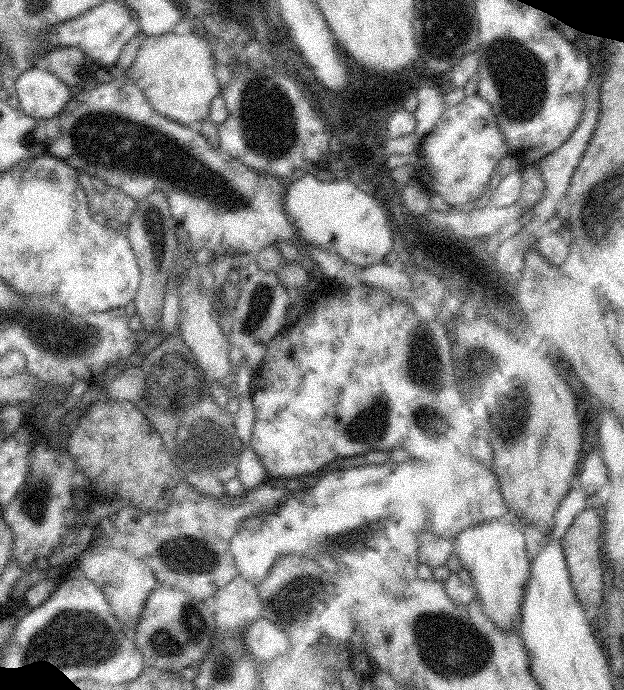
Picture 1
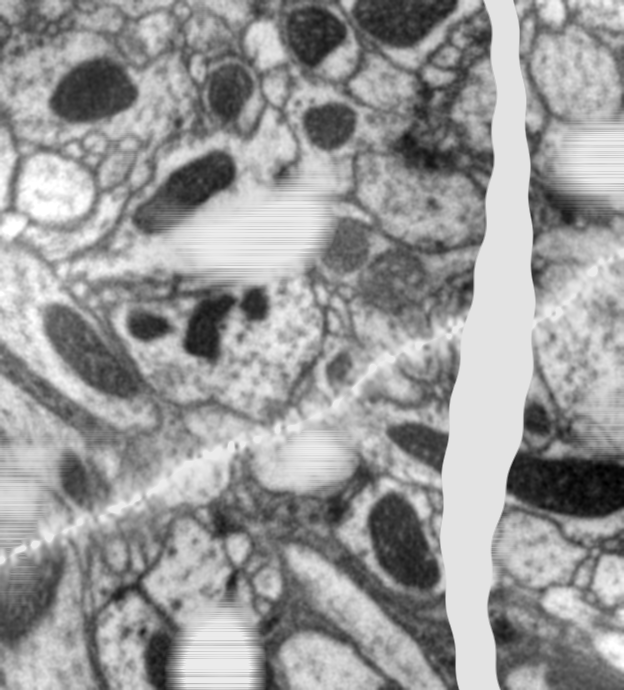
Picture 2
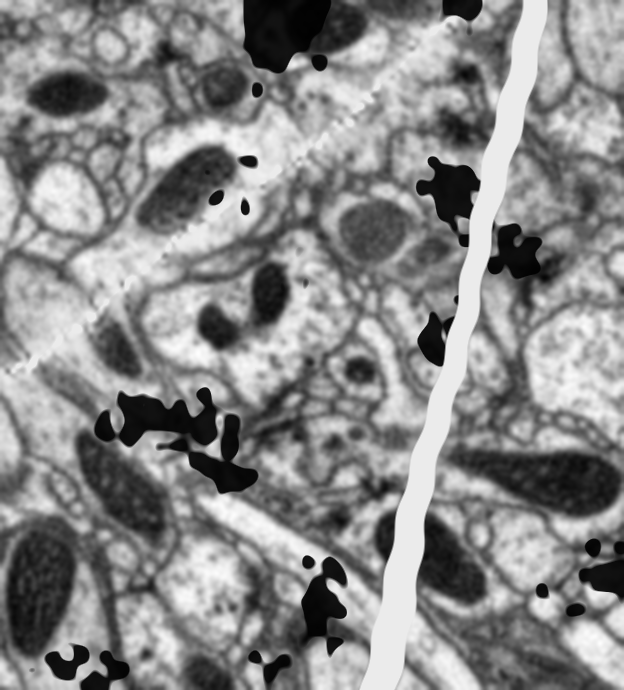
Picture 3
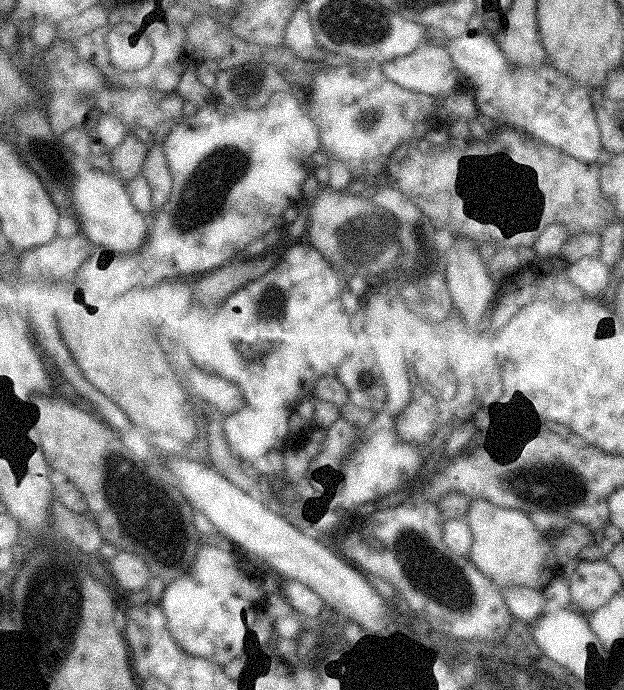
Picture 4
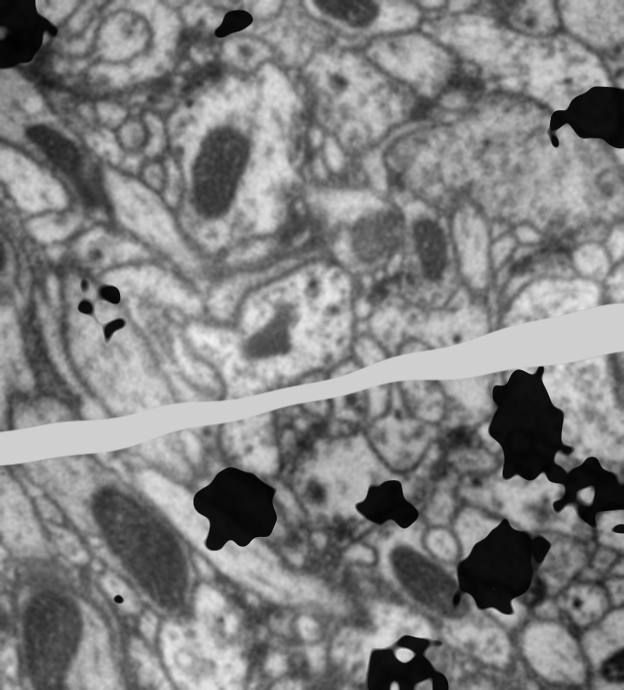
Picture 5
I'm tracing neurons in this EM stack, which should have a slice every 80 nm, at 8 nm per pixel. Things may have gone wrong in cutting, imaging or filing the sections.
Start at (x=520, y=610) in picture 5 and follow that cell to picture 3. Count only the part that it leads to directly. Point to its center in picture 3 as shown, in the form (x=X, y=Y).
(x=549, y=606)

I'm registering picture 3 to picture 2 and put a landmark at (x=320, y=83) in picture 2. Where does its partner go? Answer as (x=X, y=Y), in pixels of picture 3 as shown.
(x=337, y=78)

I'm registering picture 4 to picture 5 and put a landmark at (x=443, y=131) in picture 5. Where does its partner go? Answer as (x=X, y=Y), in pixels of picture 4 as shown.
(x=445, y=145)

